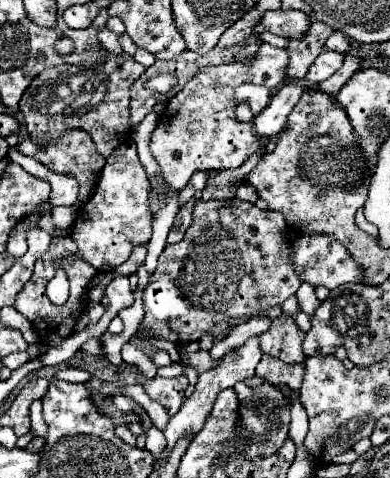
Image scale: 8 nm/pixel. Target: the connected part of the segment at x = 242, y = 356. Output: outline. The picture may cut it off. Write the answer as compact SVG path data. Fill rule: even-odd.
M255 336L255 338L249 338L243 346L231 350L229 354L225 354L225 356L221 358L219 368L213 368L213 372L203 372L203 374L199 376L199 382L195 384L193 394L183 402L181 410L179 410L179 412L169 420L167 430L165 430L165 438L167 438L169 444L167 444L165 452L159 454L157 458L163 458L163 456L171 450L171 446L175 446L175 440L179 440L181 436L199 432L199 428L203 428L207 416L211 414L211 408L213 408L213 402L215 402L217 394L219 394L221 390L225 390L225 388L233 388L233 386L235 386L237 382L241 382L241 380L253 378L253 376L255 376L255 366L259 364L261 356L263 356L263 352L261 352L261 348L259 348L259 338Z

